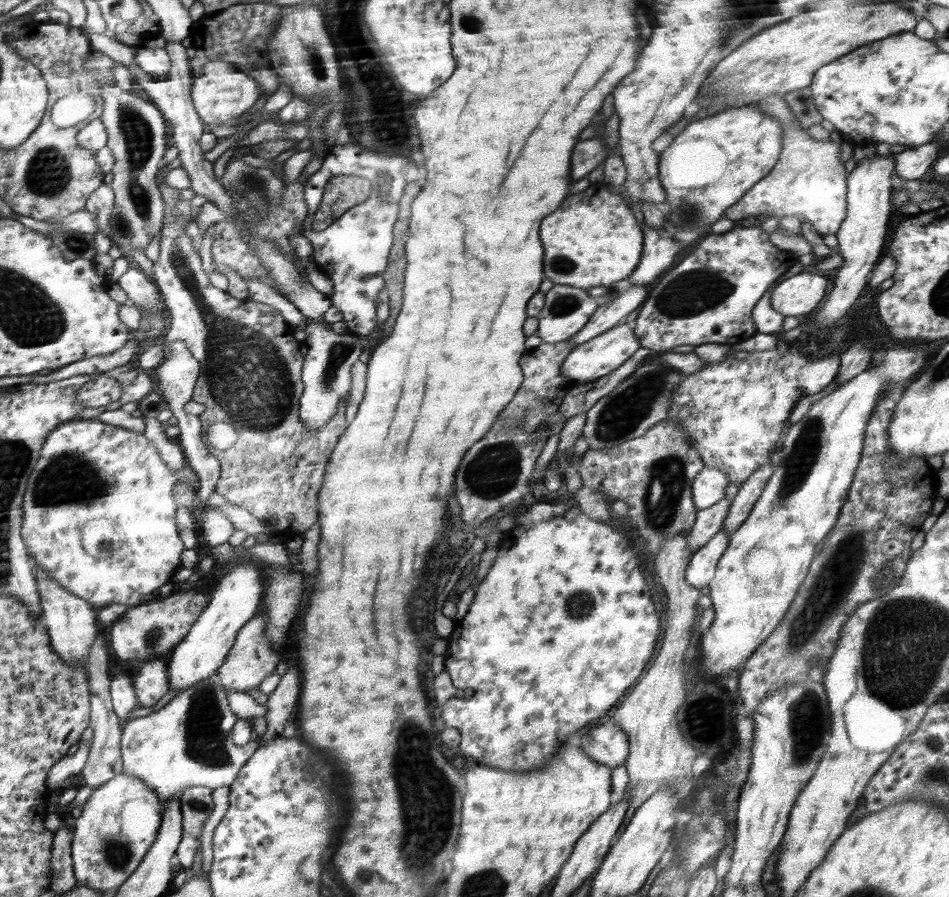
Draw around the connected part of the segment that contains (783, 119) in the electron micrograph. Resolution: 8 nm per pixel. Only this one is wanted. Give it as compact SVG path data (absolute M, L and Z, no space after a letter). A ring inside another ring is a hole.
M771 94L759 100L758 109L764 114L776 117L782 127L782 148L778 163L766 178L761 178L736 204L733 204L723 218L741 222L744 218L768 214L774 218L796 216L808 220L820 235L836 235L847 215L847 176L845 164L840 159L840 144L831 140L813 139L796 120L786 106L784 97Z

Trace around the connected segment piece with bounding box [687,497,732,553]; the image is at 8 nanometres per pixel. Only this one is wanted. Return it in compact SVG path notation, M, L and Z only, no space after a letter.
M725 497L716 504L697 511L696 520L689 530L687 538L687 549L690 552L700 550L717 532L722 530L731 500Z

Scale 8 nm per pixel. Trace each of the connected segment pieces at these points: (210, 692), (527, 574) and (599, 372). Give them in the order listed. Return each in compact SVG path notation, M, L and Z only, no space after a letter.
M215 673L178 693L159 711L122 725L123 773L139 778L163 803L192 786L211 789L230 786L260 746L258 740L250 740L244 744L244 750L240 750L233 743L230 736L238 719L228 708L226 692Z
M584 513L577 515L568 521L565 514L555 516L540 524L514 526L512 534L503 538L499 543L499 551L490 568L488 576L476 590L476 598L466 612L466 616L460 620L460 624L454 626L452 636L448 638L448 652L446 652L446 672L452 676L456 694L449 698L442 706L442 720L446 726L456 728L460 732L460 752L466 758L472 758L474 762L481 762L500 770L508 772L530 772L537 768L543 768L549 764L561 744L573 734L575 737L592 724L596 724L624 694L626 690L638 680L638 676L644 672L646 664L650 662L656 641L660 633L660 618L654 610L650 588L646 586L646 578L642 574L636 554L626 544L624 536L620 532L614 532L610 524L606 526L603 521L590 519Z
M623 321L612 329L607 330L607 332L599 334L596 338L592 338L591 341L574 347L571 350L571 354L568 354L568 357L562 362L560 373L566 377L570 377L576 383L592 382L617 370L640 347L640 341L634 336L633 327L631 324L626 324Z

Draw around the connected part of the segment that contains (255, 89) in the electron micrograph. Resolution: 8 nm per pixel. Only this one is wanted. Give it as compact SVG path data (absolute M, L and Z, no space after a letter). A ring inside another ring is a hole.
M213 60L203 66L203 72L195 77L191 86L191 99L200 120L207 124L229 124L233 118L240 117L248 109L254 108L255 102L263 97L262 86L251 75L244 74L236 65Z

